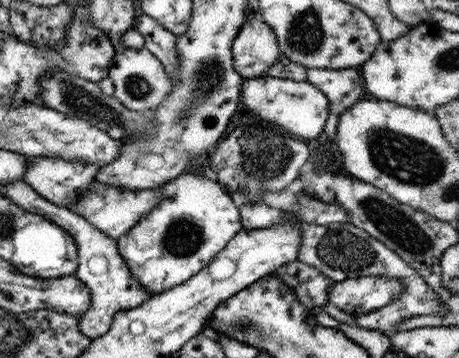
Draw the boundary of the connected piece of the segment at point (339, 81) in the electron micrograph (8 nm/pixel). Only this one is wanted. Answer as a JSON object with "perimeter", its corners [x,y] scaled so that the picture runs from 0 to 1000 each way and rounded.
{"perimeter":[[[667,193],[667,229],[702,254],[717,285],[712,332],[702,355],[704,388],[695,394],[695,405],[704,416],[730,416],[730,405],[721,399],[730,394],[730,352],[739,321],[765,293],[800,274],[780,193]]]}

